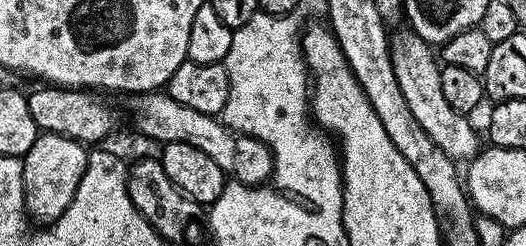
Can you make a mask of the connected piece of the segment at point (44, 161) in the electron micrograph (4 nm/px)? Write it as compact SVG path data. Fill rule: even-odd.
M42 133L32 143L32 147L22 158L22 182L26 192L24 208L31 218L38 223L49 223L57 219L66 210L68 203L80 187L80 179L86 174L88 160L87 146L81 141L60 135L59 133Z

